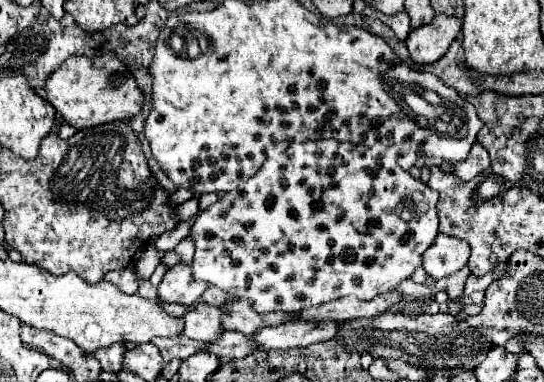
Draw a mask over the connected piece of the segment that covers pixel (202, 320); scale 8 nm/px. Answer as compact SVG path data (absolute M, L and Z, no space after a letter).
M195 303L193 311L185 315L185 329L183 333L191 339L213 343L225 331L223 325L223 309L213 307L207 303Z

